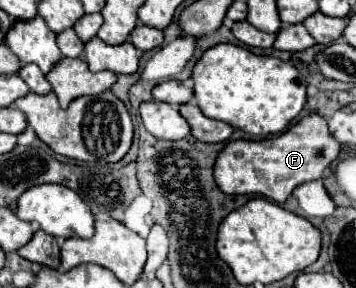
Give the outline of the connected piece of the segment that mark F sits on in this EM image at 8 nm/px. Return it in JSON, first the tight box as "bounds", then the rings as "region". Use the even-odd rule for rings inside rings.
{"bounds":[215,115,339,203],"region":[[[307,115],[285,133],[269,139],[229,141],[215,159],[215,183],[227,195],[257,195],[275,203],[285,203],[295,187],[323,179],[325,169],[339,155],[339,143],[331,139],[327,123],[319,115]]]}

